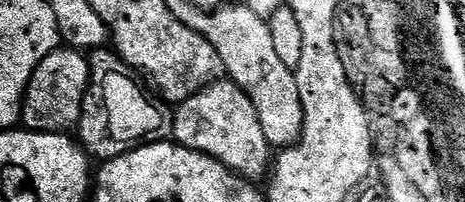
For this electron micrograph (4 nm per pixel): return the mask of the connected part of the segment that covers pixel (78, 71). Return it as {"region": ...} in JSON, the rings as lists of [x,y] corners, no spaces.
{"region":[[[57,48],[37,64],[33,76],[27,82],[27,91],[21,103],[21,122],[28,130],[41,132],[70,131],[78,127],[83,114],[83,97],[91,79],[91,63],[74,48]]]}

